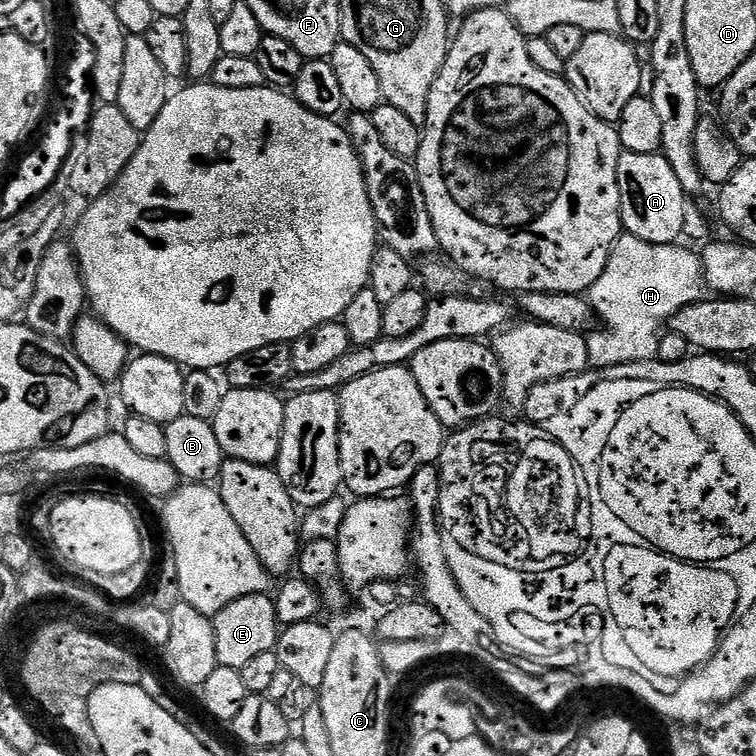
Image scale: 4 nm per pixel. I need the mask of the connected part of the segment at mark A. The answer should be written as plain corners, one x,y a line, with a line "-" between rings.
621,151
618,158
618,190
620,191
620,222
623,231
634,238
642,238
642,242
651,244
674,244
683,237
683,206
686,201
686,193
682,190
682,182
678,182
670,162
662,154
634,154
633,152

